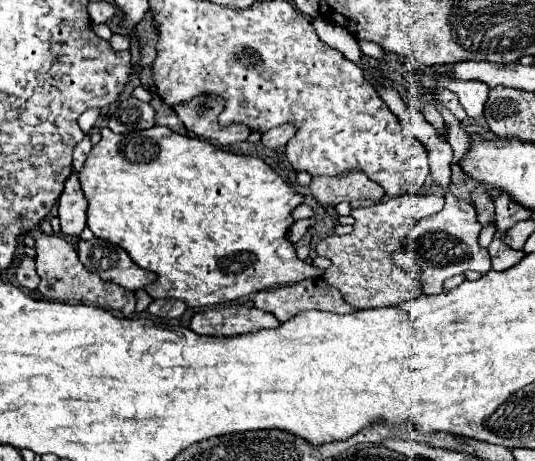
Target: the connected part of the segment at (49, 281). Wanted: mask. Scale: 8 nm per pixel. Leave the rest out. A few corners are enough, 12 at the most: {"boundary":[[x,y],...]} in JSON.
{"boundary":[[34,228],[38,292],[134,312],[134,292],[88,272],[60,236]]}

